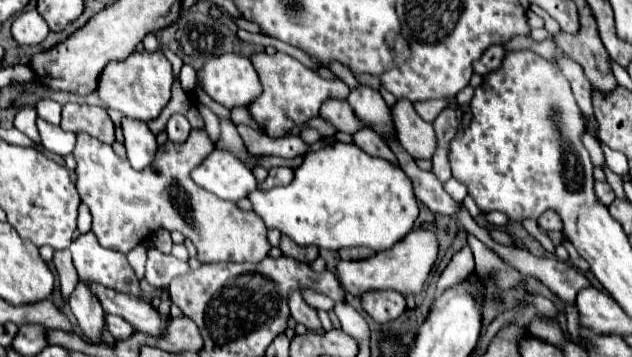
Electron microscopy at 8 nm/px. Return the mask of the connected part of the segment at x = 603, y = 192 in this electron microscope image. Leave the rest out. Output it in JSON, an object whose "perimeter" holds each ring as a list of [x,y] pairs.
{"perimeter":[[[596,182],[596,196],[606,206],[612,204],[612,200],[614,200],[614,192],[612,192],[610,184],[606,184],[606,182]]]}

